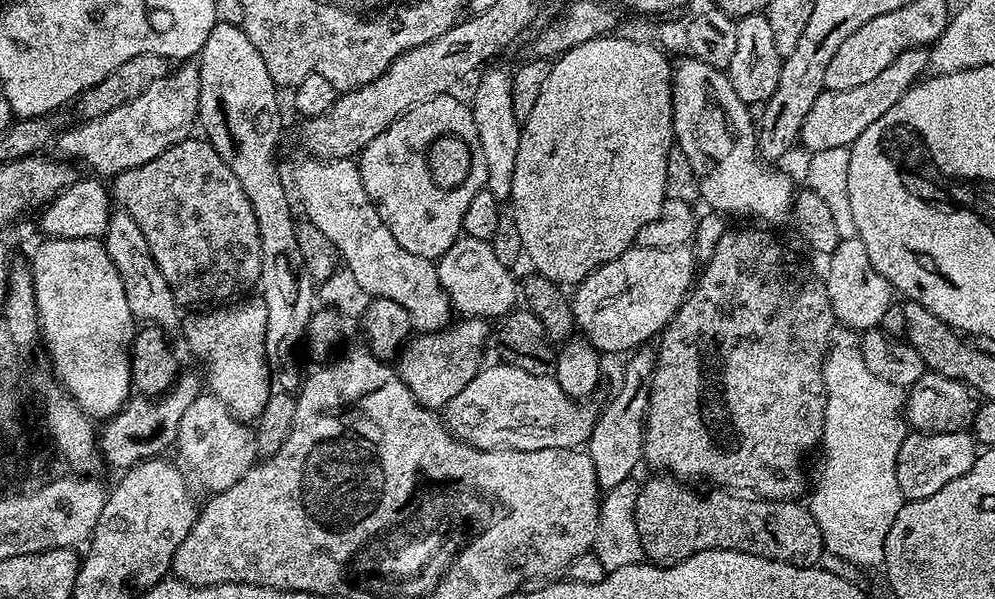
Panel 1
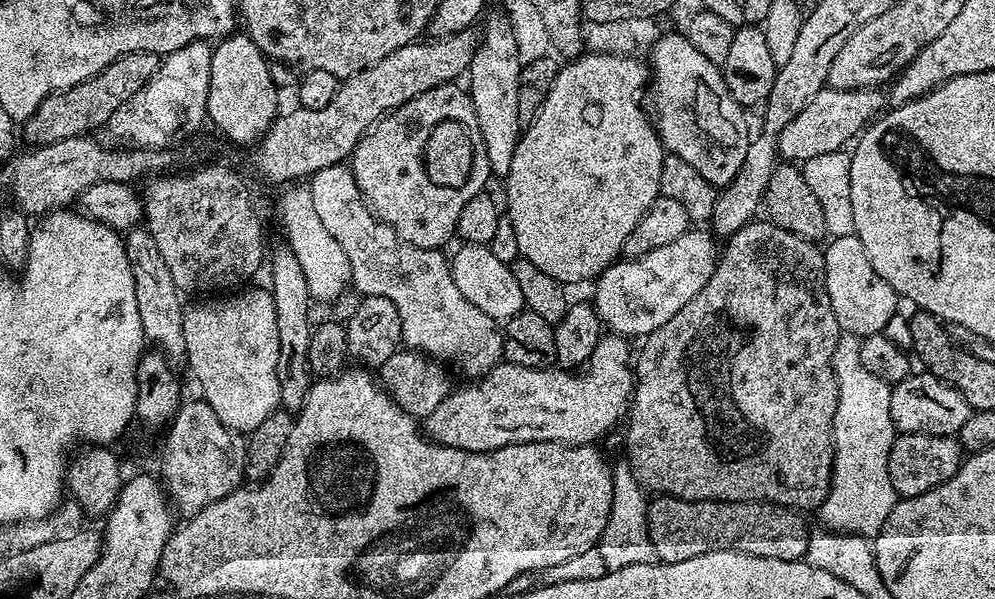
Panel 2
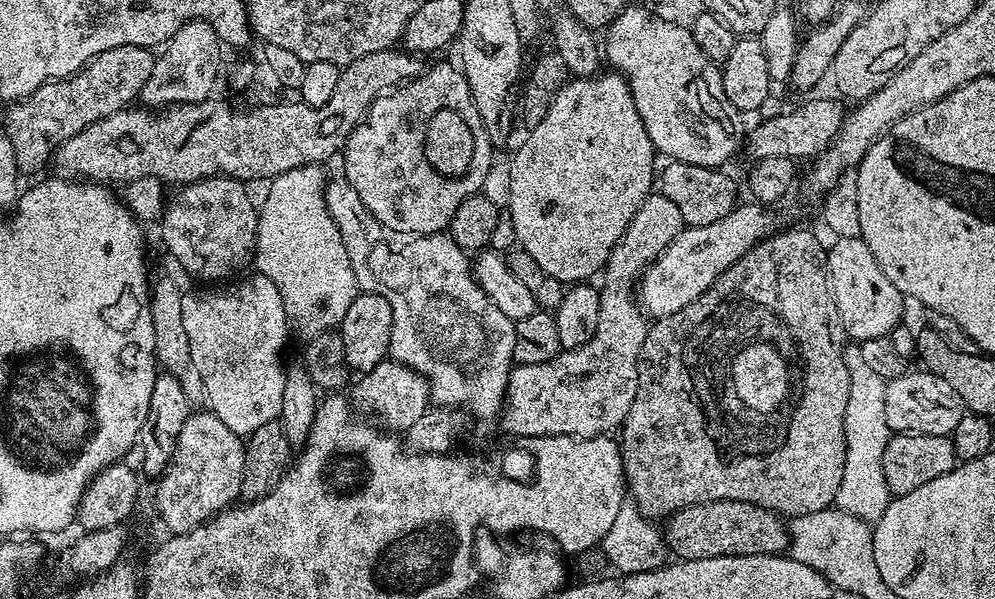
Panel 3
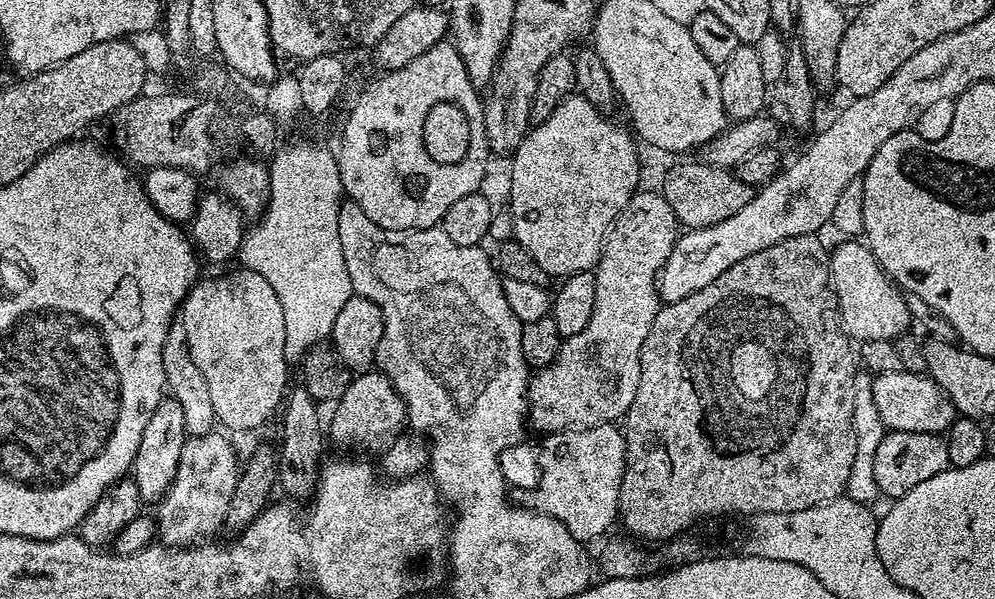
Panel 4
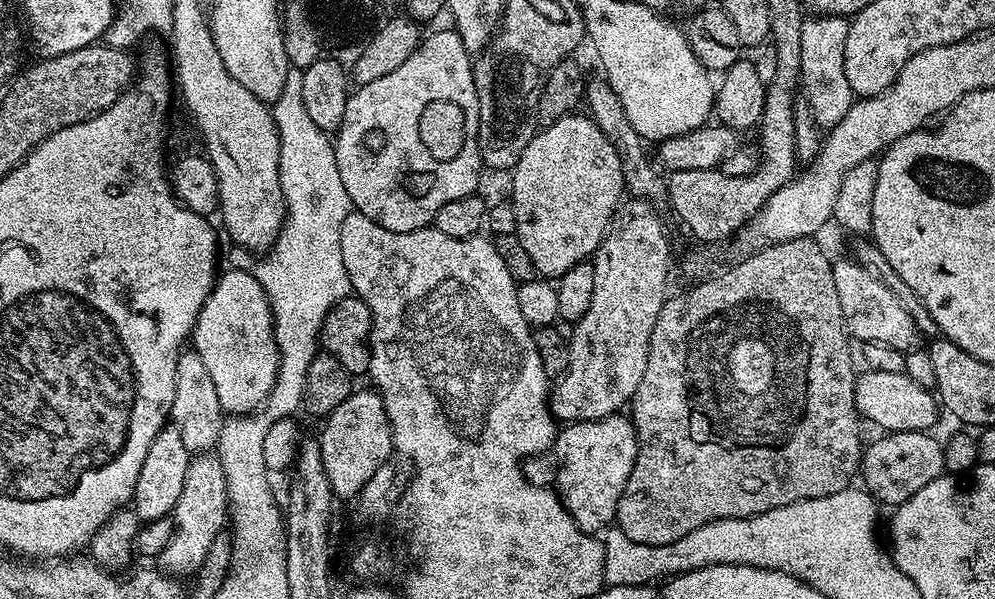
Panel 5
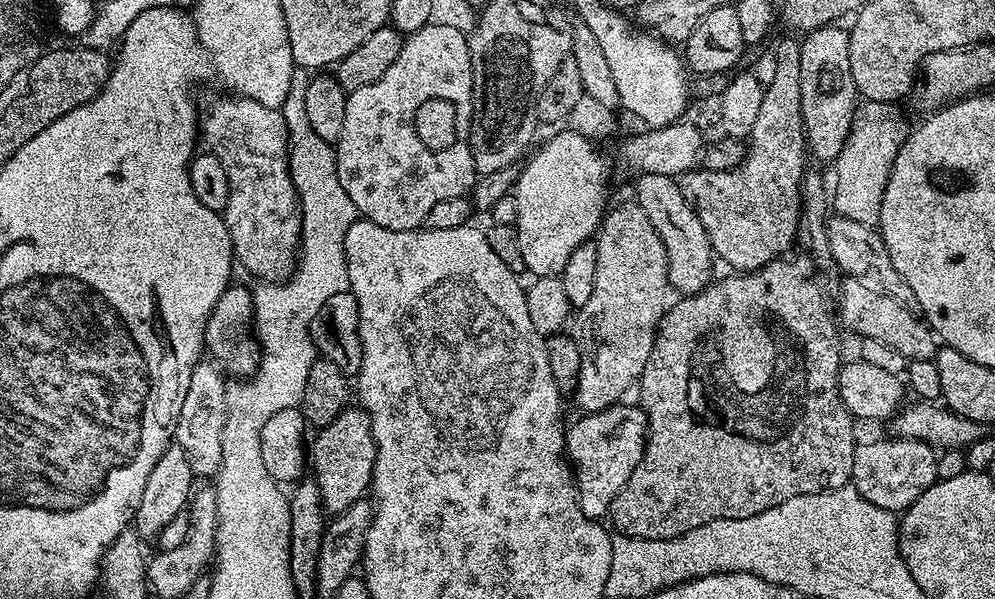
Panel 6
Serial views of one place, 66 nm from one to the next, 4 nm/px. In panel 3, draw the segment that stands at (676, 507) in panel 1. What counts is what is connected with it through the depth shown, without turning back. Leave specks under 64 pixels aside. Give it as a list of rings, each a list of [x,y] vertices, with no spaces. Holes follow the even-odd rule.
[[[706,502],[668,517],[662,535],[669,553],[680,560],[719,556],[779,556],[788,546],[788,524],[777,513],[750,502]]]

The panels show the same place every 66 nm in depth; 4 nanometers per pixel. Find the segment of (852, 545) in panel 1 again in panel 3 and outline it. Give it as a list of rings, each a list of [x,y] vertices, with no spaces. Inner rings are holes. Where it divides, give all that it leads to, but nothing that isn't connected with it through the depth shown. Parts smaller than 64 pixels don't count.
[[[845,347],[844,357],[850,370],[850,400],[844,411],[846,470],[842,470],[842,486],[838,486],[835,507],[846,514],[875,522],[882,518],[890,499],[886,476],[882,474],[882,454],[886,454],[890,435],[884,405],[886,381],[874,374],[874,369],[863,360],[859,347]]]

